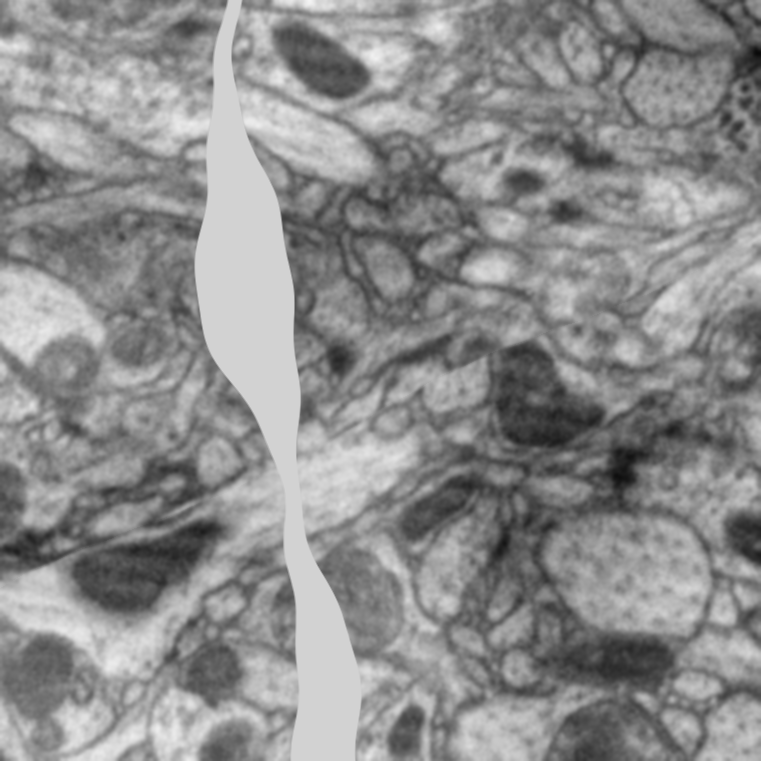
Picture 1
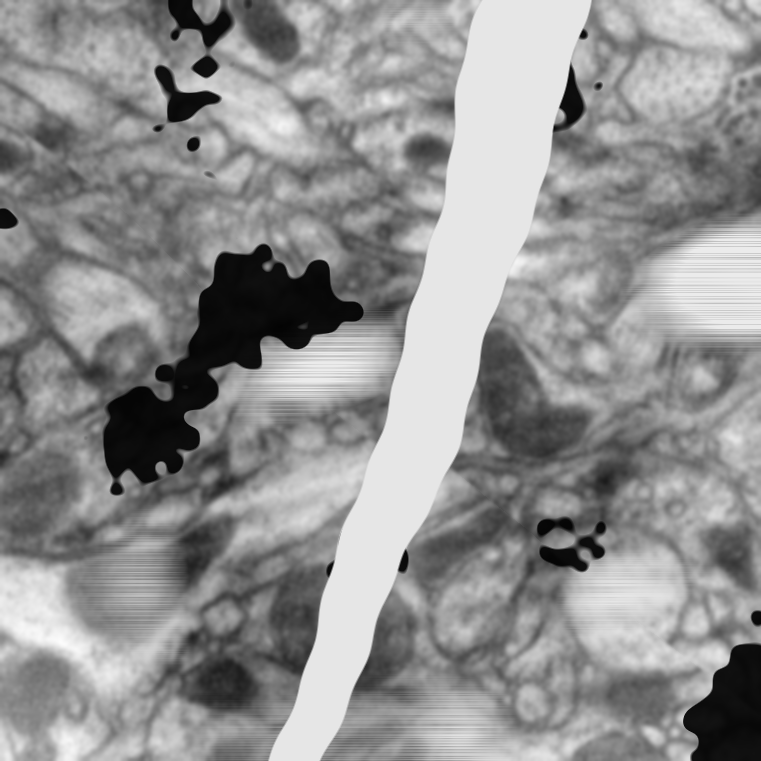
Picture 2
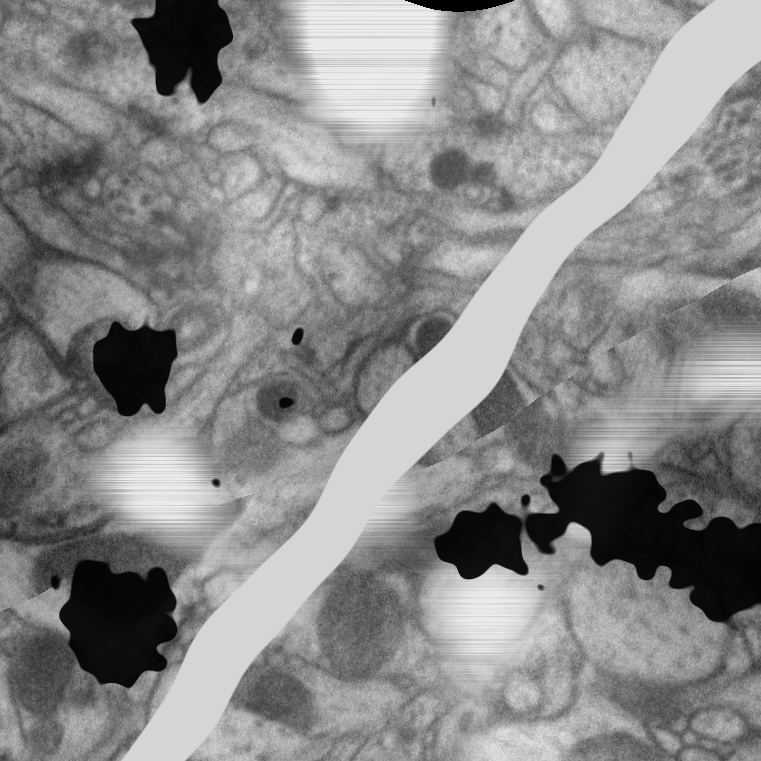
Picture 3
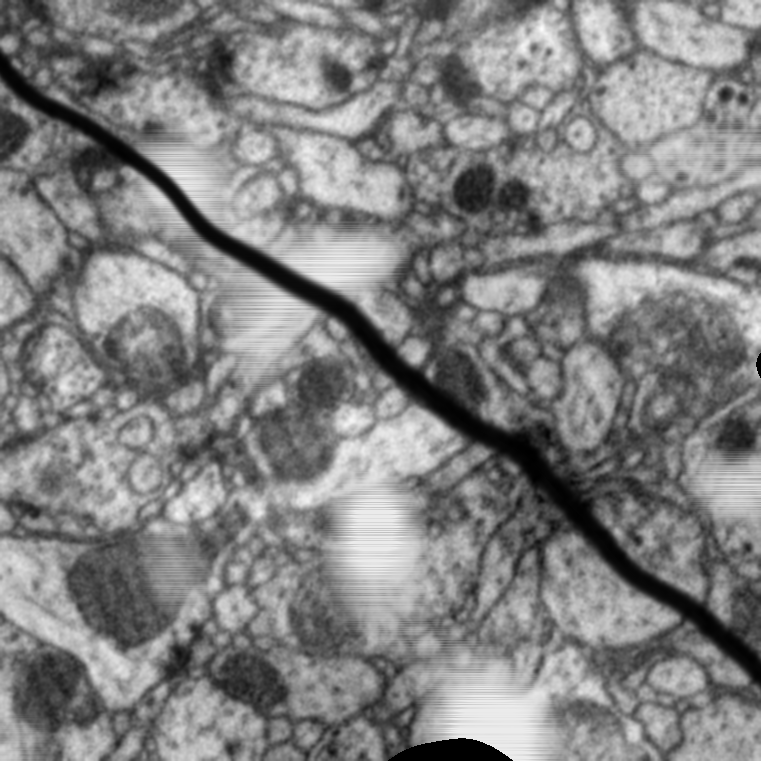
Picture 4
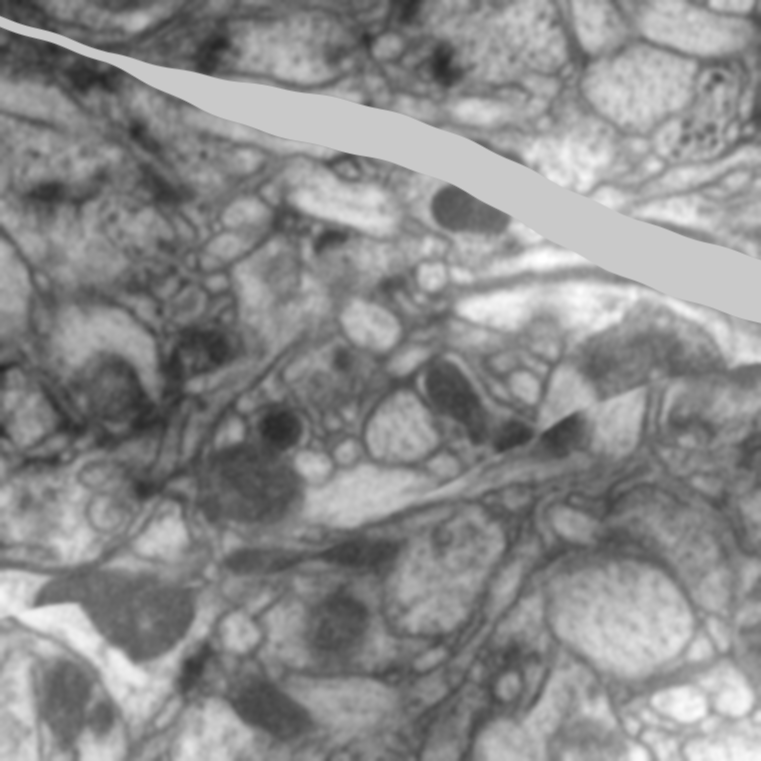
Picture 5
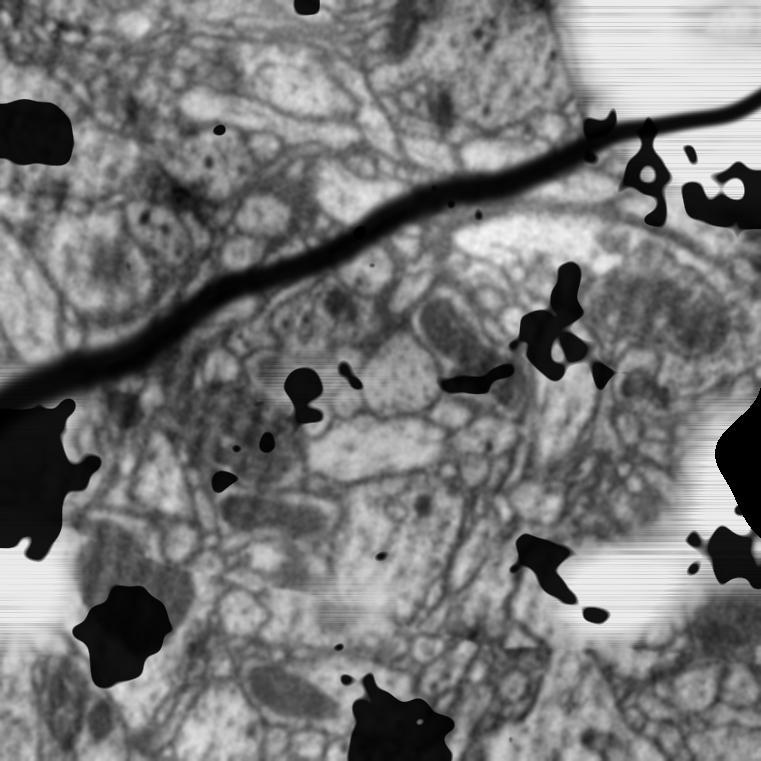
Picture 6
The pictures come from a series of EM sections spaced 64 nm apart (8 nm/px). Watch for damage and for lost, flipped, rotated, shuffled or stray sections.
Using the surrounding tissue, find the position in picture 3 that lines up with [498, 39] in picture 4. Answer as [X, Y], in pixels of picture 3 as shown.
[465, 22]

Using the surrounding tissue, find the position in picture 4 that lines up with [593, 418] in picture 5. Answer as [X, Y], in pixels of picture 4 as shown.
[560, 426]

